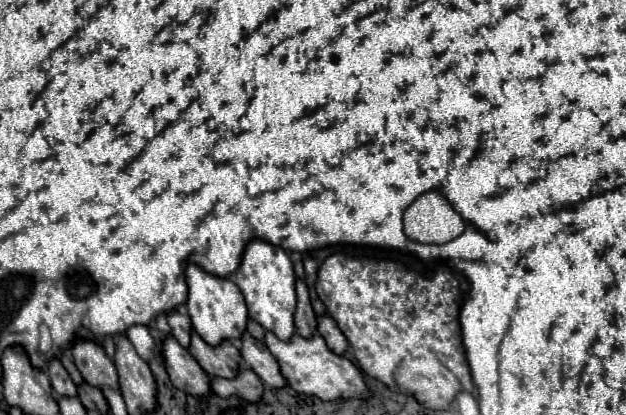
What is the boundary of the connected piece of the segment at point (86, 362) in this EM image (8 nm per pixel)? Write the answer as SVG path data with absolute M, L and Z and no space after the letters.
M77 340L71 348L75 356L75 364L85 378L87 384L95 388L113 388L119 390L119 376L115 370L115 364L107 358L101 344L95 344L91 340Z

